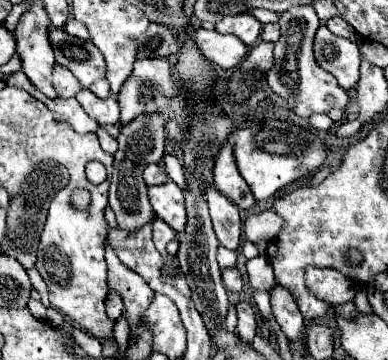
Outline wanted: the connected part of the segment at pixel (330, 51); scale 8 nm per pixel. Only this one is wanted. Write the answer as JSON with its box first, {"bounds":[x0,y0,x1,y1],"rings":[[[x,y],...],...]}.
{"bounds":[313,23,361,89],"rings":[[[323,23],[317,29],[313,41],[313,53],[321,69],[329,71],[343,89],[353,89],[359,81],[359,63],[361,53],[359,45],[351,39],[333,35]]]}

